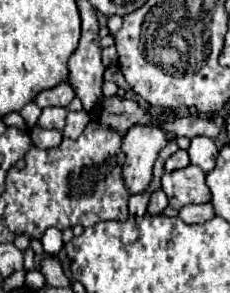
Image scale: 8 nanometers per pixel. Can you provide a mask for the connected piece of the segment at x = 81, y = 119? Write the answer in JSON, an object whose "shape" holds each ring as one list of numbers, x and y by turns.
{"shape":[[80,111,80,113,68,113,66,117,66,127,62,129,62,135,68,137,68,139,78,139,84,131,84,127,88,125,90,117,86,111]]}

